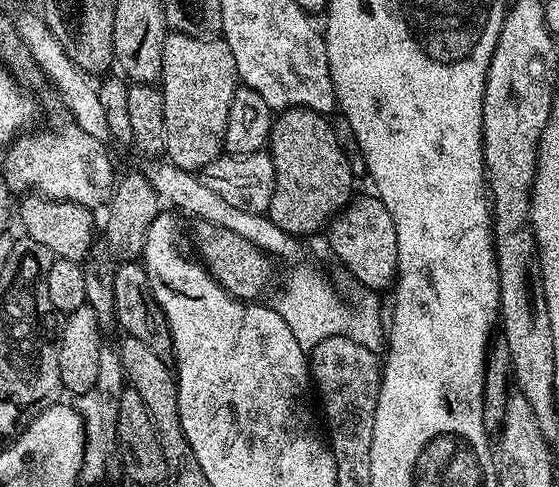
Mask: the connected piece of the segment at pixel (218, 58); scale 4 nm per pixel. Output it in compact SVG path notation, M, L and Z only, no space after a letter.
M169 33L164 39L158 87L164 96L165 151L171 163L193 172L203 171L224 150L230 100L238 88L234 52L219 37L195 38Z

